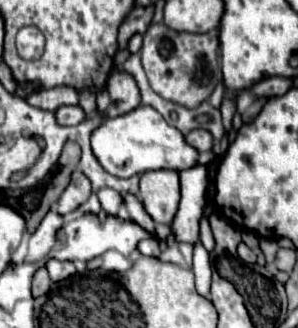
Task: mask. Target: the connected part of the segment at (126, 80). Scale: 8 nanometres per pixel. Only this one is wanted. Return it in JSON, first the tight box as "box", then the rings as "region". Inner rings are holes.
{"box":[106,69,140,117],"region":[[[114,69],[114,73],[108,79],[106,85],[112,105],[108,109],[108,117],[116,117],[116,115],[124,115],[128,111],[132,111],[134,107],[140,105],[140,89],[136,79],[124,71],[124,69]]]}

